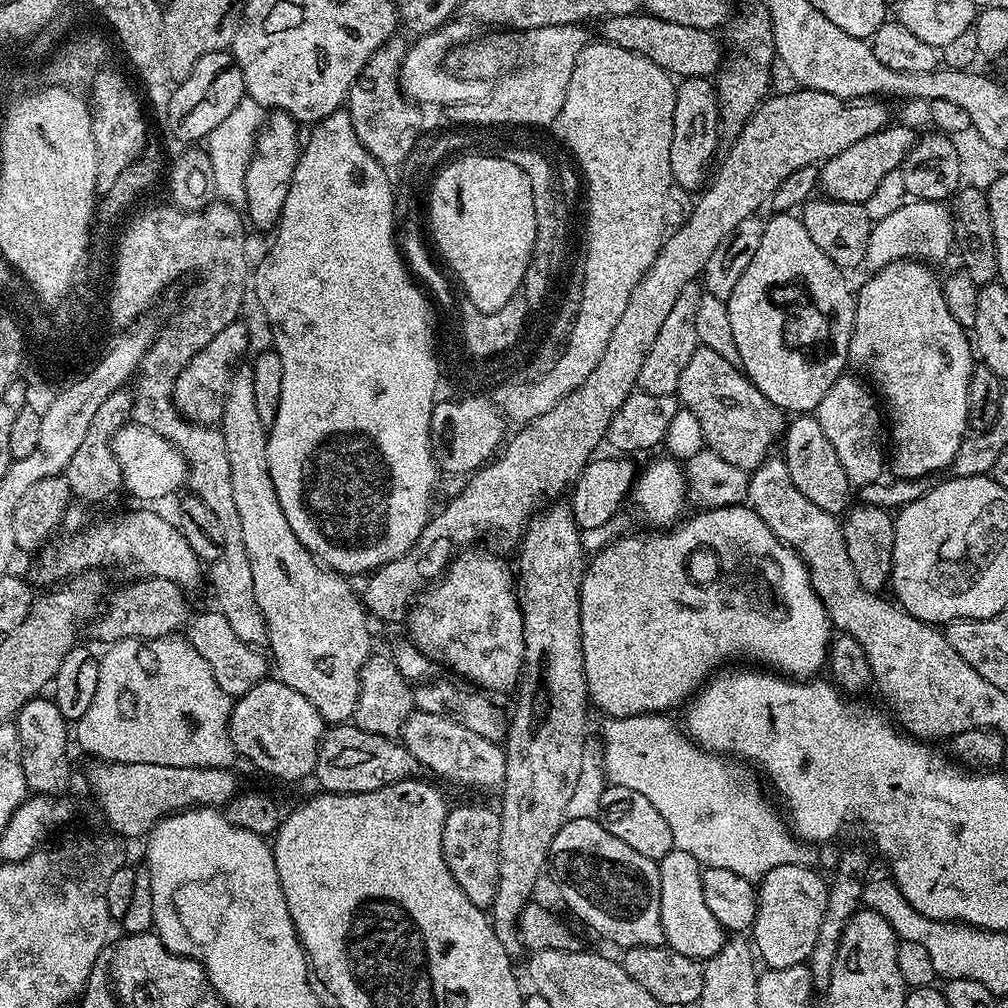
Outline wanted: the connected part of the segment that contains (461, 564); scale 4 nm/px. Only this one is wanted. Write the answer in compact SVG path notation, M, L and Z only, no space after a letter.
M472 546L461 551L438 582L419 593L418 599L406 613L406 636L422 654L429 656L438 666L444 667L445 664L450 671L460 675L457 677L492 694L511 693L519 685L520 667L524 665L524 623L520 600L516 597L516 580L513 569L512 572L508 569L502 557L480 547Z

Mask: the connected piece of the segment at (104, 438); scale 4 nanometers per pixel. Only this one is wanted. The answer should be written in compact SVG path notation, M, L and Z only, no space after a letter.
M121 390L107 396L102 406L98 406L94 418L90 418L90 430L86 430L78 451L74 458L70 458L62 473L77 501L85 500L88 504L100 504L103 500L110 499L116 491L119 493L123 489L124 479L118 466L118 458L112 449L112 436L123 424L129 423L131 415L132 392Z

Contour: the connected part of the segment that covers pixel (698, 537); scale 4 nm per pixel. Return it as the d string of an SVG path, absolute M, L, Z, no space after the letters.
M741 503L705 507L700 511L702 512L697 516L690 517L689 515L671 525L667 530L652 530L649 536L628 534L621 539L611 541L587 561L580 587L582 658L589 701L595 707L597 704L605 712L603 714L605 717L664 714L669 711L667 708L676 708L680 703L681 707L704 687L706 681L717 669L729 662L751 662L753 665L775 670L785 678L812 678L819 673L816 672L819 668L825 667L828 659L830 632L827 627L826 629L820 628L821 609L812 608L812 600L814 604L812 579L808 574L804 559L788 544L783 544L774 534L774 530L770 530L770 526L766 526L766 522L758 518L758 514L751 506Z

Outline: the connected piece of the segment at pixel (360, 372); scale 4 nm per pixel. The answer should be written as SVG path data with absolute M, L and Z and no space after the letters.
M341 110L330 114L319 124L311 129L312 132L307 133L306 139L303 141L300 149L300 157L294 166L294 174L290 178L290 190L286 190L286 203L282 205L282 214L277 220L274 229L276 237L272 240L272 245L268 248L268 253L260 260L260 265L255 265L254 275L251 277L250 284L254 289L256 288L256 300L260 303L260 308L264 311L264 316L268 319L268 324L272 327L272 340L274 343L274 350L282 358L282 398L278 402L278 414L276 421L268 428L268 469L270 470L270 478L274 482L274 490L278 494L278 502L282 506L282 514L286 514L286 522L290 522L290 530L294 530L294 534L298 538L298 542L302 542L302 546L306 546L306 550L315 556L320 561L325 569L333 572L343 574L345 577L353 578L359 572L363 574L371 574L380 567L381 564L389 564L398 558L402 558L402 554L406 554L406 550L410 550L410 546L414 546L414 542L418 542L418 538L422 534L422 530L427 526L432 508L432 491L436 488L436 476L438 477L438 465L436 459L432 456L432 435L430 434L430 418L432 417L432 405L437 399L436 387L440 384L440 360L432 352L429 347L430 335L429 325L426 321L426 314L424 312L424 300L416 295L416 289L409 287L409 281L405 276L404 269L402 269L396 254L400 250L398 242L396 242L396 230L398 234L398 224L396 228L396 219L398 213L395 210L396 192L392 188L392 180L388 177L389 169L380 164L378 158L374 158L370 154L362 142L359 141L356 135L354 126L351 124L351 118L347 111Z

